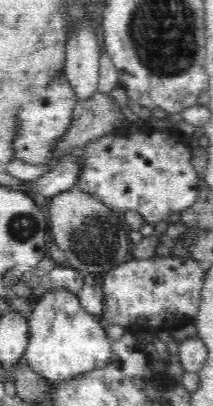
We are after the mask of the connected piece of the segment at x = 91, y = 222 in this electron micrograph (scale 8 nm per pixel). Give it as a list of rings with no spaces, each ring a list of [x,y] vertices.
[[[76,186],[51,197],[47,206],[49,231],[55,243],[65,251],[66,265],[81,275],[94,273],[100,278],[113,267],[134,259],[123,214],[113,213],[109,207]]]

